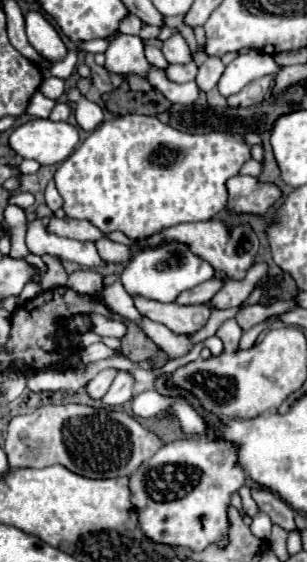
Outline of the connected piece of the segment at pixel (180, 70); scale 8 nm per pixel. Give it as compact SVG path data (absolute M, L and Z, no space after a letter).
M186 63L186 65L168 65L168 67L164 69L164 73L166 73L168 81L172 81L172 83L188 83L188 81L192 81L192 79L196 77L198 67L196 67L194 63Z

